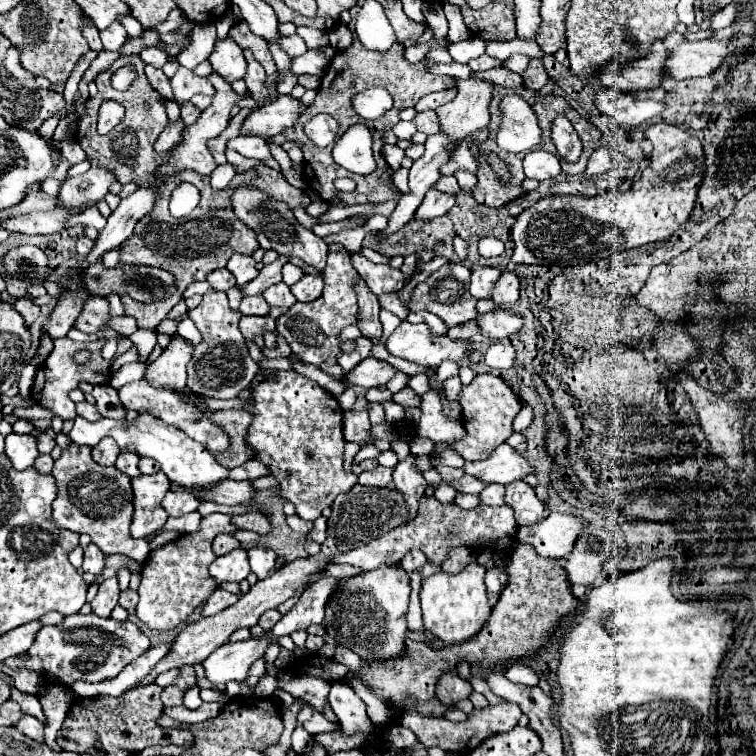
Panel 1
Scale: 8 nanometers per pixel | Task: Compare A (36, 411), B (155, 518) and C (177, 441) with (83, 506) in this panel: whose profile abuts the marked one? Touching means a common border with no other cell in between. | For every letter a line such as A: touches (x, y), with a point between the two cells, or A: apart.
A: apart
B: touches (133, 513)
C: touches (80, 445)

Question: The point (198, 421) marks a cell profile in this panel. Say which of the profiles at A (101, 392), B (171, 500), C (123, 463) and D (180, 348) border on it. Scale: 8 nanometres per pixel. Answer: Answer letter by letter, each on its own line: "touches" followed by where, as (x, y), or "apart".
A: touches (120, 400)
B: apart
C: apart
D: touches (165, 388)

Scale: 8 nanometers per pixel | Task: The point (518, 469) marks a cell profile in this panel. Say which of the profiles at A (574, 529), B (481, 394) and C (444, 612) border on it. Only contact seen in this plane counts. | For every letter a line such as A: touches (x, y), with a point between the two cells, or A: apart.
A: apart
B: touches (489, 456)
C: apart

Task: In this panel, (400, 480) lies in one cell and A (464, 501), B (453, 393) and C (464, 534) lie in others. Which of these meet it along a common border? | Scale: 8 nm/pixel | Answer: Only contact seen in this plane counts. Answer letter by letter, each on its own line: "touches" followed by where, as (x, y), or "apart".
A: apart
B: apart
C: touches (416, 509)

